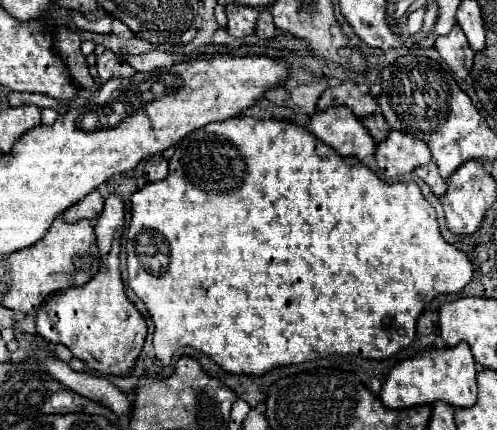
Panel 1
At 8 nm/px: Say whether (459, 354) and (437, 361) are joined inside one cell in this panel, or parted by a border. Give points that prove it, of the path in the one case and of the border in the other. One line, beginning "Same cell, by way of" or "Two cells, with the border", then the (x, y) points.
Same cell, by way of (450, 355)

